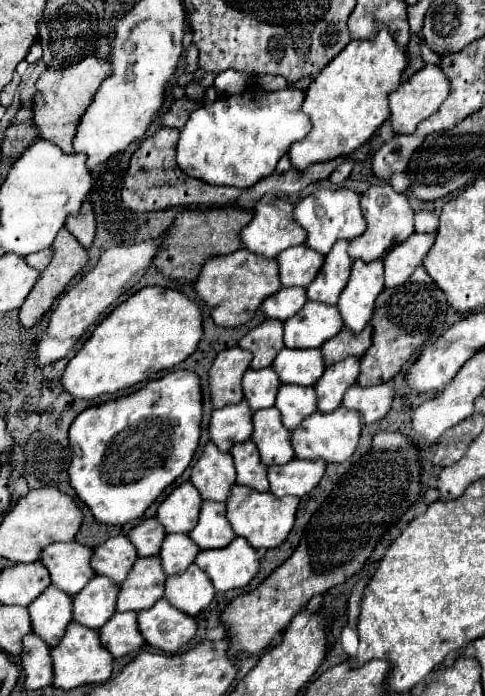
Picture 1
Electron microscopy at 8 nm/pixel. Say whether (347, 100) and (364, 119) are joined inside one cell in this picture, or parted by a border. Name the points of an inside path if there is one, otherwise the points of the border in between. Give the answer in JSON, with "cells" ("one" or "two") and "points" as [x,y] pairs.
{"cells":"one","points":[[362,120]]}

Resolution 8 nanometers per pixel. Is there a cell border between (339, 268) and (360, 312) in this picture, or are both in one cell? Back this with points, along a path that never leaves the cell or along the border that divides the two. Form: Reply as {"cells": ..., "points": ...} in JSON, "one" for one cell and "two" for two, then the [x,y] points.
{"cells":"two","points":[[337,305],[341,292],[345,289],[345,286],[347,285],[350,276],[350,271],[352,270],[352,261]]}

